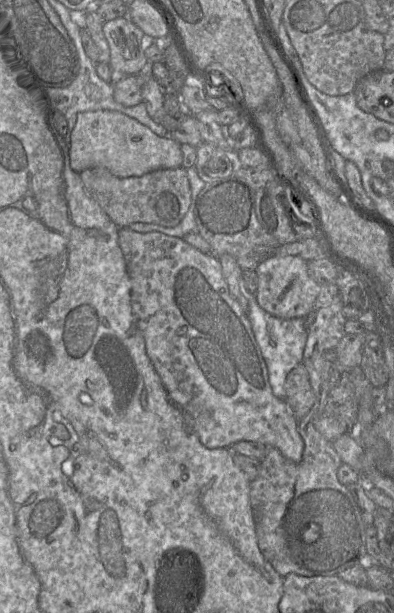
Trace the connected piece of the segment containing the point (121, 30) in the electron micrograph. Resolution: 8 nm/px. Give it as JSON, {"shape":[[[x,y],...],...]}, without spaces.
{"shape":[[[119,17],[103,24],[103,33],[110,48],[109,65],[118,76],[145,72],[148,59],[145,50],[149,36],[128,17]]]}

